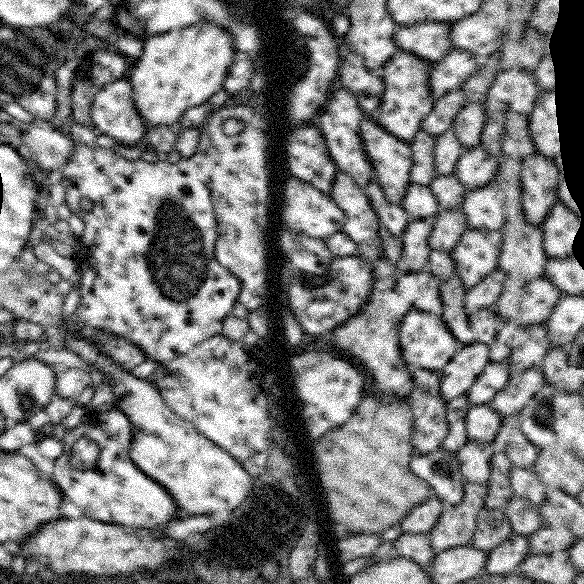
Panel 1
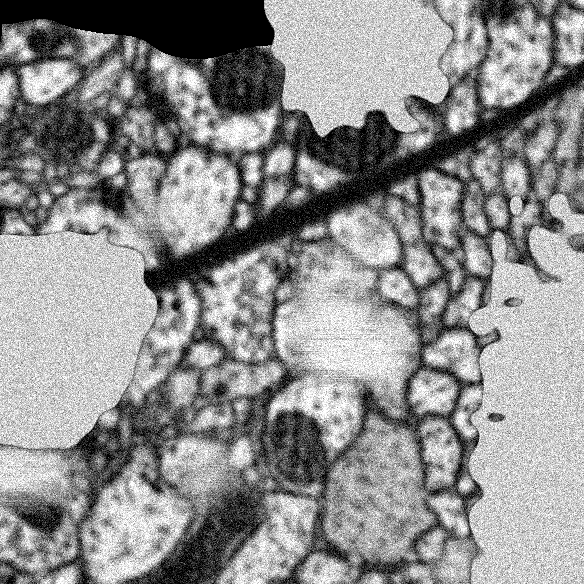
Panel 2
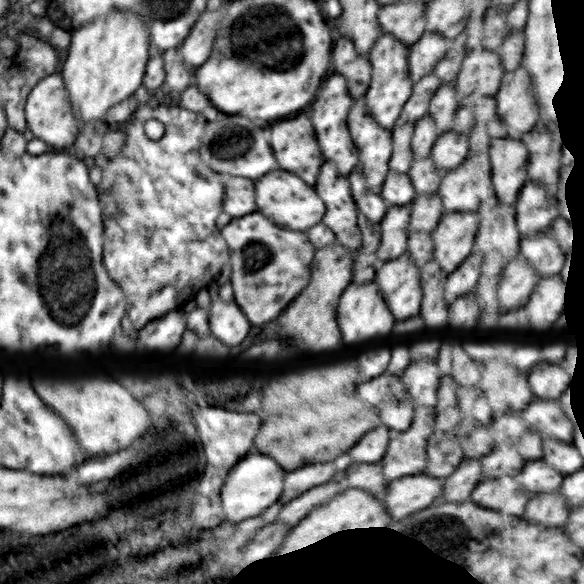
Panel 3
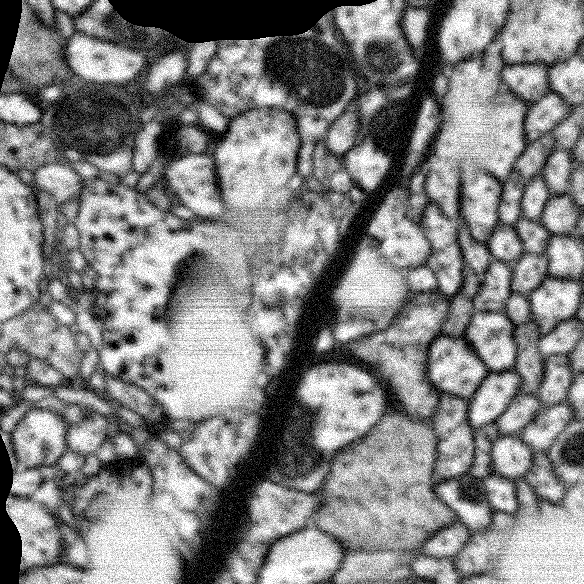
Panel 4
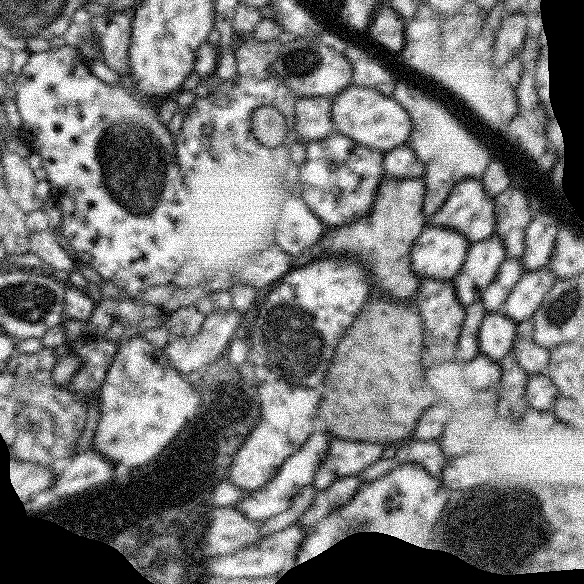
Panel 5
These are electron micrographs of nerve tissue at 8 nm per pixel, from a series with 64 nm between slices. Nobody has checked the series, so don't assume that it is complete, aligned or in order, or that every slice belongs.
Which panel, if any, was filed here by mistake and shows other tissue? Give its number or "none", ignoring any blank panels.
none

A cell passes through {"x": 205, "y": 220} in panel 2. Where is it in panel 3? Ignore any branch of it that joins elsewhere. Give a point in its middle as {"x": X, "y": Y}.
{"x": 105, "y": 58}

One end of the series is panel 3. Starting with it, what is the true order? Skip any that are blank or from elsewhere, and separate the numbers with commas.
3, 1, 4, 5, 2

